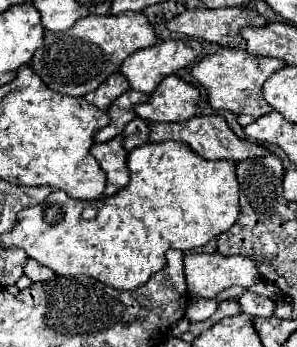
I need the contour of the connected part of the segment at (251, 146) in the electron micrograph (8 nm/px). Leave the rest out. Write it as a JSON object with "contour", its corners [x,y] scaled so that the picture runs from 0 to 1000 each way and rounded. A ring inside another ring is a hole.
{"contour":[[[707,329],[707,334],[646,334],[626,352],[599,352],[599,357],[505,357],[505,398],[498,409],[559,409],[559,403],[599,403],[599,409],[626,409],[660,444],[680,444],[694,461],[747,461],[747,455],[774,455],[781,467],[822,461],[822,455],[862,455],[862,450],[889,450],[909,444],[896,427],[882,427],[875,415],[835,409],[801,398],[761,357],[761,346],[734,329]]]}

